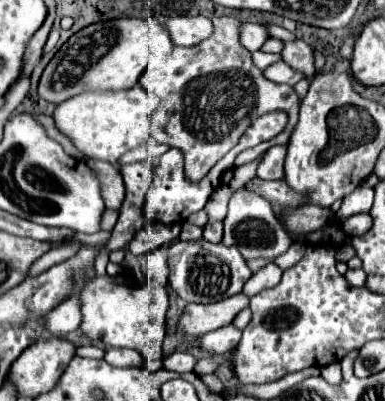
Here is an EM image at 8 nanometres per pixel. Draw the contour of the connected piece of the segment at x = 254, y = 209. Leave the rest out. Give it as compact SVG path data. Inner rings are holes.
M236 191L228 203L228 215L224 219L224 245L236 247L244 259L254 259L254 257L268 257L276 259L290 247L290 237L280 225L280 221L274 217L270 203L262 201L262 197L254 197L252 193Z

